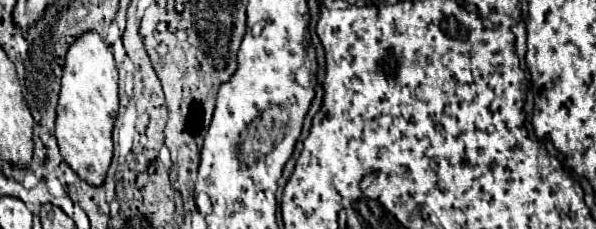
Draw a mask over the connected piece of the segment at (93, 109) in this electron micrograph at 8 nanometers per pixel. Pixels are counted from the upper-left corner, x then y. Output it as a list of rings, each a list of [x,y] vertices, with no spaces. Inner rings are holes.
[[[85,32],[81,38],[77,38],[69,48],[63,66],[55,136],[63,160],[91,186],[103,184],[113,158],[111,130],[119,106],[117,82],[119,74],[113,52],[101,40],[101,36],[97,32]],[[89,166],[93,166],[93,172],[89,172]]]

